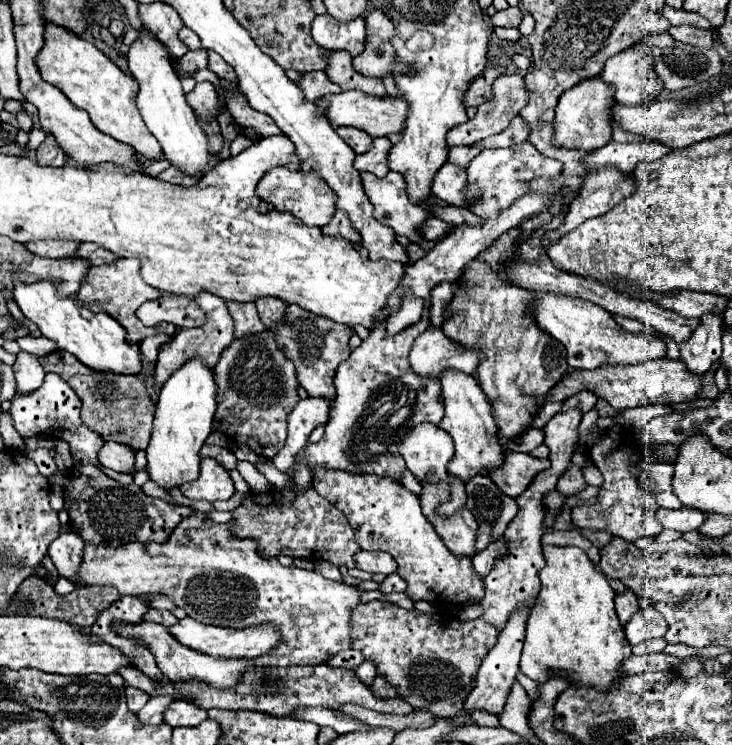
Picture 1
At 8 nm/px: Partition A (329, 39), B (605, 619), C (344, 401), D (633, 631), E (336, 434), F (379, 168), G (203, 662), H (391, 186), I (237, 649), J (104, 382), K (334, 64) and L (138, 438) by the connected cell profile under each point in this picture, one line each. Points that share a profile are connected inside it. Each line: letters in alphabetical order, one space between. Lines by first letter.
A
B
C E
D
F
G
H
I
J L
K

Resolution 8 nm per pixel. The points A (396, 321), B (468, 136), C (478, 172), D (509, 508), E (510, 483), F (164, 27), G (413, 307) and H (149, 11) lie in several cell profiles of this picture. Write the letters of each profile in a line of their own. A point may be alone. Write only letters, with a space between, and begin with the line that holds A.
A G
B
C
D
E
F H

